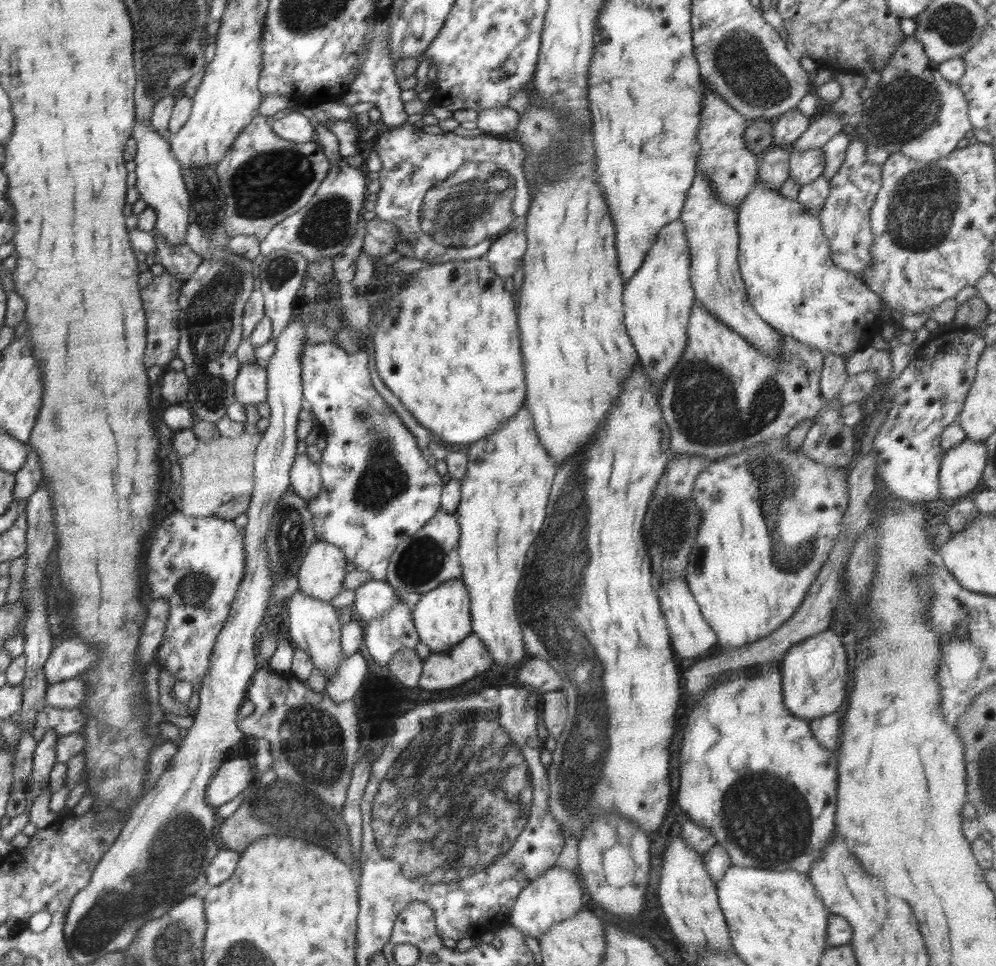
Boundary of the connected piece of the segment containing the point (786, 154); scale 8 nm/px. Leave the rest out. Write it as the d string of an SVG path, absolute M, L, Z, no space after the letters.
M780 145L770 146L762 155L758 177L765 184L765 188L778 189L789 177L790 147Z

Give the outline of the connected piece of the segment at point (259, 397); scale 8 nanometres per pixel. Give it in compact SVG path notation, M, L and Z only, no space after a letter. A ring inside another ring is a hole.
M241 364L234 380L235 401L246 404L267 402L267 372L258 364Z

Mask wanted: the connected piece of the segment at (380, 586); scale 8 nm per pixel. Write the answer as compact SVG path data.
M370 579L354 589L354 592L356 592L354 613L364 624L388 613L390 608L394 607L394 603L403 597L384 580Z

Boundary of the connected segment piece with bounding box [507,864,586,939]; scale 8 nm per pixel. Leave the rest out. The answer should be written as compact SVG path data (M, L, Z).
M553 865L545 874L532 880L516 898L516 903L508 916L508 925L516 927L524 935L534 939L540 937L552 924L574 915L581 910L584 902L583 882L577 872L571 872L562 866Z

